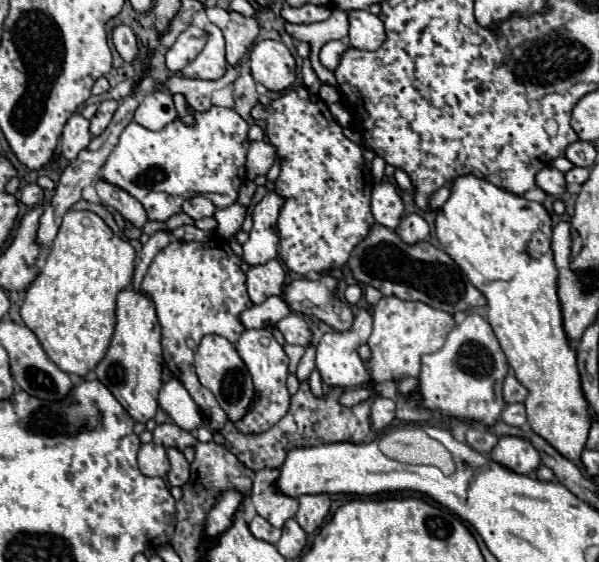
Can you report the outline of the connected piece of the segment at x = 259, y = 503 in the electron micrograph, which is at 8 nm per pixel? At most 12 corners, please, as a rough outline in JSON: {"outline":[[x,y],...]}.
{"outline":[[261,469],[251,501],[273,527],[297,513],[297,499],[277,491],[279,469]]}

